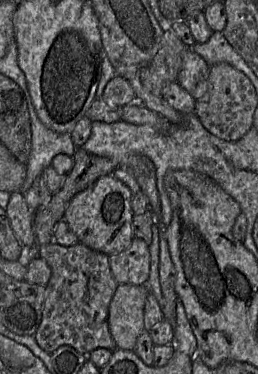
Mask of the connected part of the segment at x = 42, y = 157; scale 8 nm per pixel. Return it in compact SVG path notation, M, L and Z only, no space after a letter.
M29 91L24 94L31 123L32 147L26 166L26 179L20 191L25 193L30 189L35 178L46 169L52 166L53 158L58 154L74 155L76 146L71 135L68 133L58 133L45 126L35 111Z

